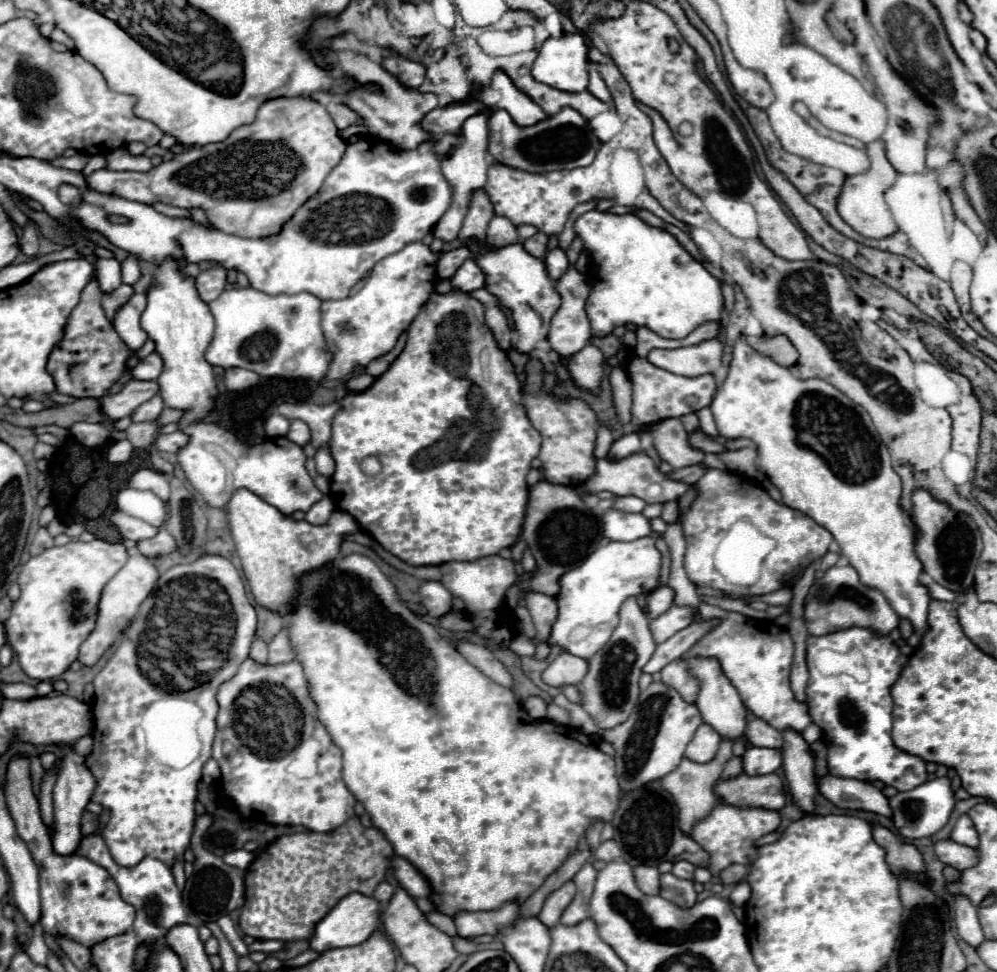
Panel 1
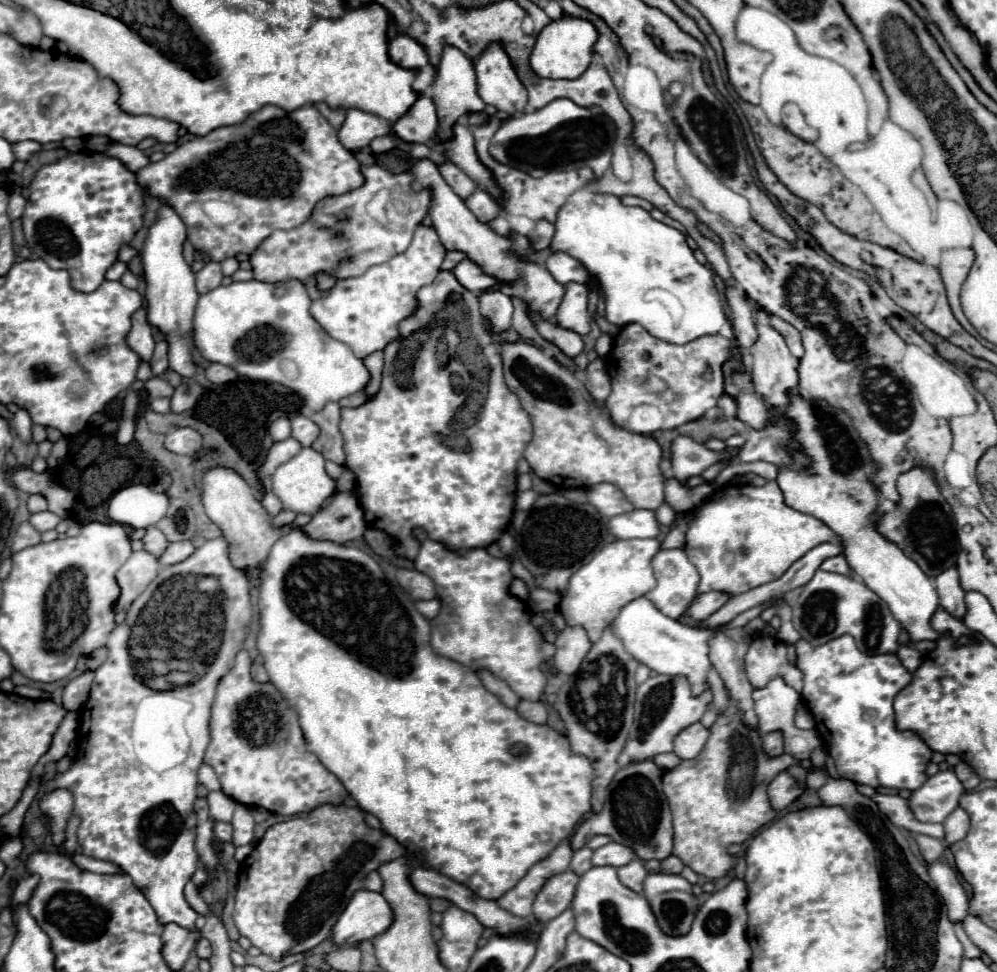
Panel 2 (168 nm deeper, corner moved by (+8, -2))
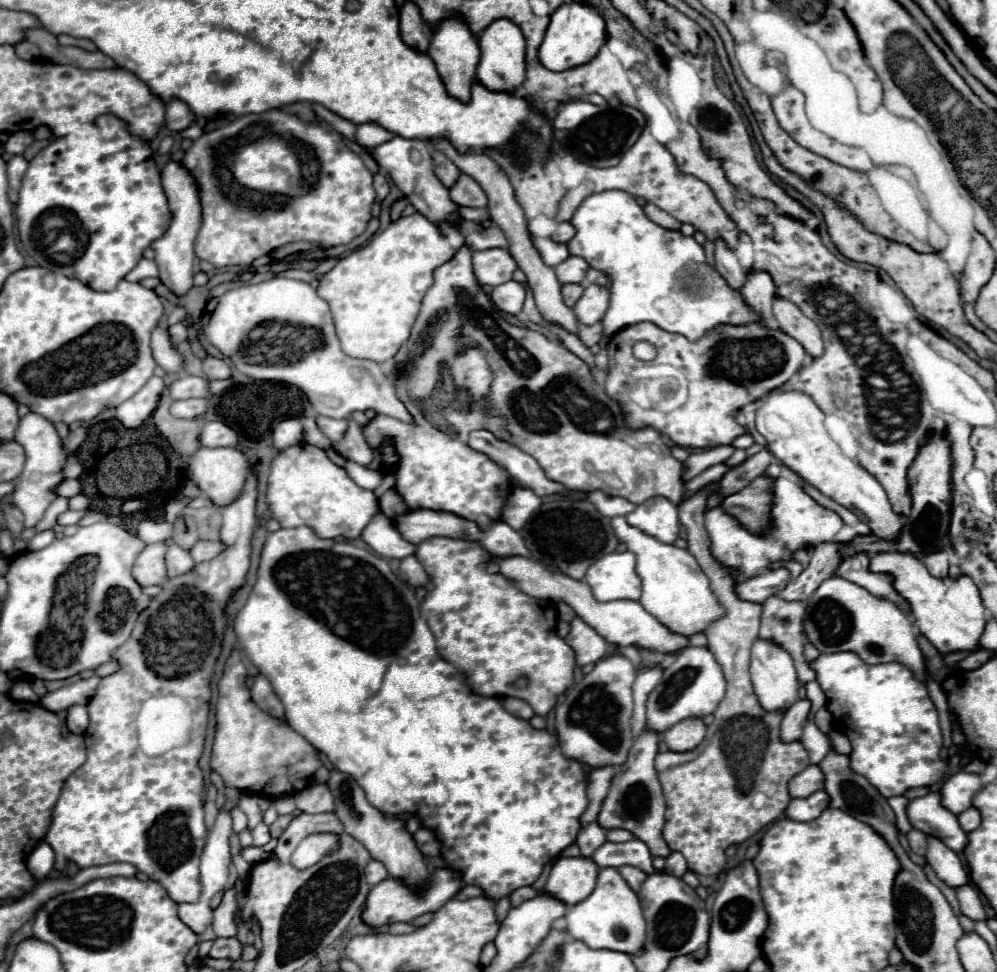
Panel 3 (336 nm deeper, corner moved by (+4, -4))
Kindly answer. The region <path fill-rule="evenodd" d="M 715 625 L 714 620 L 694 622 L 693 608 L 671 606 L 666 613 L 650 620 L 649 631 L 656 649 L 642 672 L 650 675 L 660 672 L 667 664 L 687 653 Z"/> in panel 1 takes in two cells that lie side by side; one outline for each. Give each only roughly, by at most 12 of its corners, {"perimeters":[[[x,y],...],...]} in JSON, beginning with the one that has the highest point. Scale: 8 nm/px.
{"perimeters":[[[671,606],[650,620],[655,645],[694,622],[693,608]],[[714,620],[693,622],[656,645],[642,672],[660,672],[687,653]]]}

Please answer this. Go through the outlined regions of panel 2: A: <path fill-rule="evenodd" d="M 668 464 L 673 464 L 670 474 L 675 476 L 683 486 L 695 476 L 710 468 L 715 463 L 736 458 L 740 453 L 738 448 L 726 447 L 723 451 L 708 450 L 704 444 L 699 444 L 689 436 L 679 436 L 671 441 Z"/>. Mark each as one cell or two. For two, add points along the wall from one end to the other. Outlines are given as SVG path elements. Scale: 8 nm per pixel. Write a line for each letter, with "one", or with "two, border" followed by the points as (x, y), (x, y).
A: one

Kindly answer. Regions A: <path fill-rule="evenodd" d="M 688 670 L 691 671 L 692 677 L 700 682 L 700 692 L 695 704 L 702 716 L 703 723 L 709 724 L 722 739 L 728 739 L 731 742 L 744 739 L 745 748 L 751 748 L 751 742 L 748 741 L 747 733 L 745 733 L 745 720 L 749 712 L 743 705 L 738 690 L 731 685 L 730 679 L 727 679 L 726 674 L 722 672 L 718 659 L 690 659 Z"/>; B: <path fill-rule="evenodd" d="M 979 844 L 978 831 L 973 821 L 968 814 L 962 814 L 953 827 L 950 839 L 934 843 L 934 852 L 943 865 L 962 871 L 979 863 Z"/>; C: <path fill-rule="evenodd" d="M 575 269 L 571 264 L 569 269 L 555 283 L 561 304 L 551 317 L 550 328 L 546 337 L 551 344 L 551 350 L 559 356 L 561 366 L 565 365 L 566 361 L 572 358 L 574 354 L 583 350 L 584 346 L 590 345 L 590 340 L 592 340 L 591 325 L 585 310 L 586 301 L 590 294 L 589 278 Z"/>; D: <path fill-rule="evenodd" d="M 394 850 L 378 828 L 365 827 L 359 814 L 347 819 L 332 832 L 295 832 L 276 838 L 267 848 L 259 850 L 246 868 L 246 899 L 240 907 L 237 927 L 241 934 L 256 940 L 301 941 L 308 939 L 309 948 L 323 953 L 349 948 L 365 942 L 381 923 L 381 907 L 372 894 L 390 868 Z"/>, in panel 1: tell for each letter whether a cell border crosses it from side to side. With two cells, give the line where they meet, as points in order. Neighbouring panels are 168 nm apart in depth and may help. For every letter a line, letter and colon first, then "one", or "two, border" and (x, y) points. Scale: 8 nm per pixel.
A: one
B: two, border (950, 839), (963, 843), (976, 849)
C: one
D: two, border (371, 897), (356, 891), (345, 895), (313, 927), (309, 938)

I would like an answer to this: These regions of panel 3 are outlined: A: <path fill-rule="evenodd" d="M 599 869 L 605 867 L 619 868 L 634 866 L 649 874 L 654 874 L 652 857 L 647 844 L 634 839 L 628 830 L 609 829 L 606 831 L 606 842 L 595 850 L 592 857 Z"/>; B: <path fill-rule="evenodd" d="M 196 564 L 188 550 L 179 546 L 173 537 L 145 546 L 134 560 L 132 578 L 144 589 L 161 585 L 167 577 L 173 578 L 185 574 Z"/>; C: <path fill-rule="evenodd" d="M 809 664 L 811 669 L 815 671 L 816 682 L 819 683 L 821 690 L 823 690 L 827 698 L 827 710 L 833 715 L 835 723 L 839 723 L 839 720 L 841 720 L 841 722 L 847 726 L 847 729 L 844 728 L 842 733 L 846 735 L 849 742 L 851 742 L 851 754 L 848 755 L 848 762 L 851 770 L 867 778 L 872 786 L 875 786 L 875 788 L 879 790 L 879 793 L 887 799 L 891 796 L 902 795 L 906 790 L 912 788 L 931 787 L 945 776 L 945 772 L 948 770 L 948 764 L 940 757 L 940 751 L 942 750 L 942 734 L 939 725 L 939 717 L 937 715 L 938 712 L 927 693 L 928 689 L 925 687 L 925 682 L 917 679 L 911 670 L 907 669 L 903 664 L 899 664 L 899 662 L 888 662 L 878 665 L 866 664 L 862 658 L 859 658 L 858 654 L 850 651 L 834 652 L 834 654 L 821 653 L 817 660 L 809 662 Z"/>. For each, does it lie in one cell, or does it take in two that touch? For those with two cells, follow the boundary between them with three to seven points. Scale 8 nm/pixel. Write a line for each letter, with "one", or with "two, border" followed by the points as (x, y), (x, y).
A: two, border (634, 839), (619, 842), (606, 841)
B: two, border (164, 541), (166, 549), (163, 559), (168, 576)
C: one

